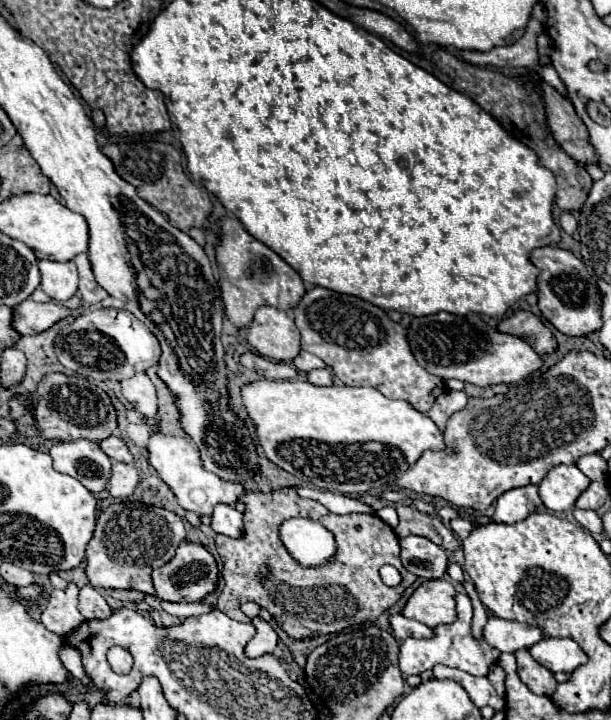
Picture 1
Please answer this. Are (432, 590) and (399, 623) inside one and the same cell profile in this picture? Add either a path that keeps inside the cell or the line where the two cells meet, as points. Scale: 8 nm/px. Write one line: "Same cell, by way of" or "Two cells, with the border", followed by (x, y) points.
Two cells, with the border (402, 614), (405, 617), (408, 617), (409, 619), (415, 619), (415, 621), (420, 621), (425, 625), (429, 625), (429, 627), (435, 628)

